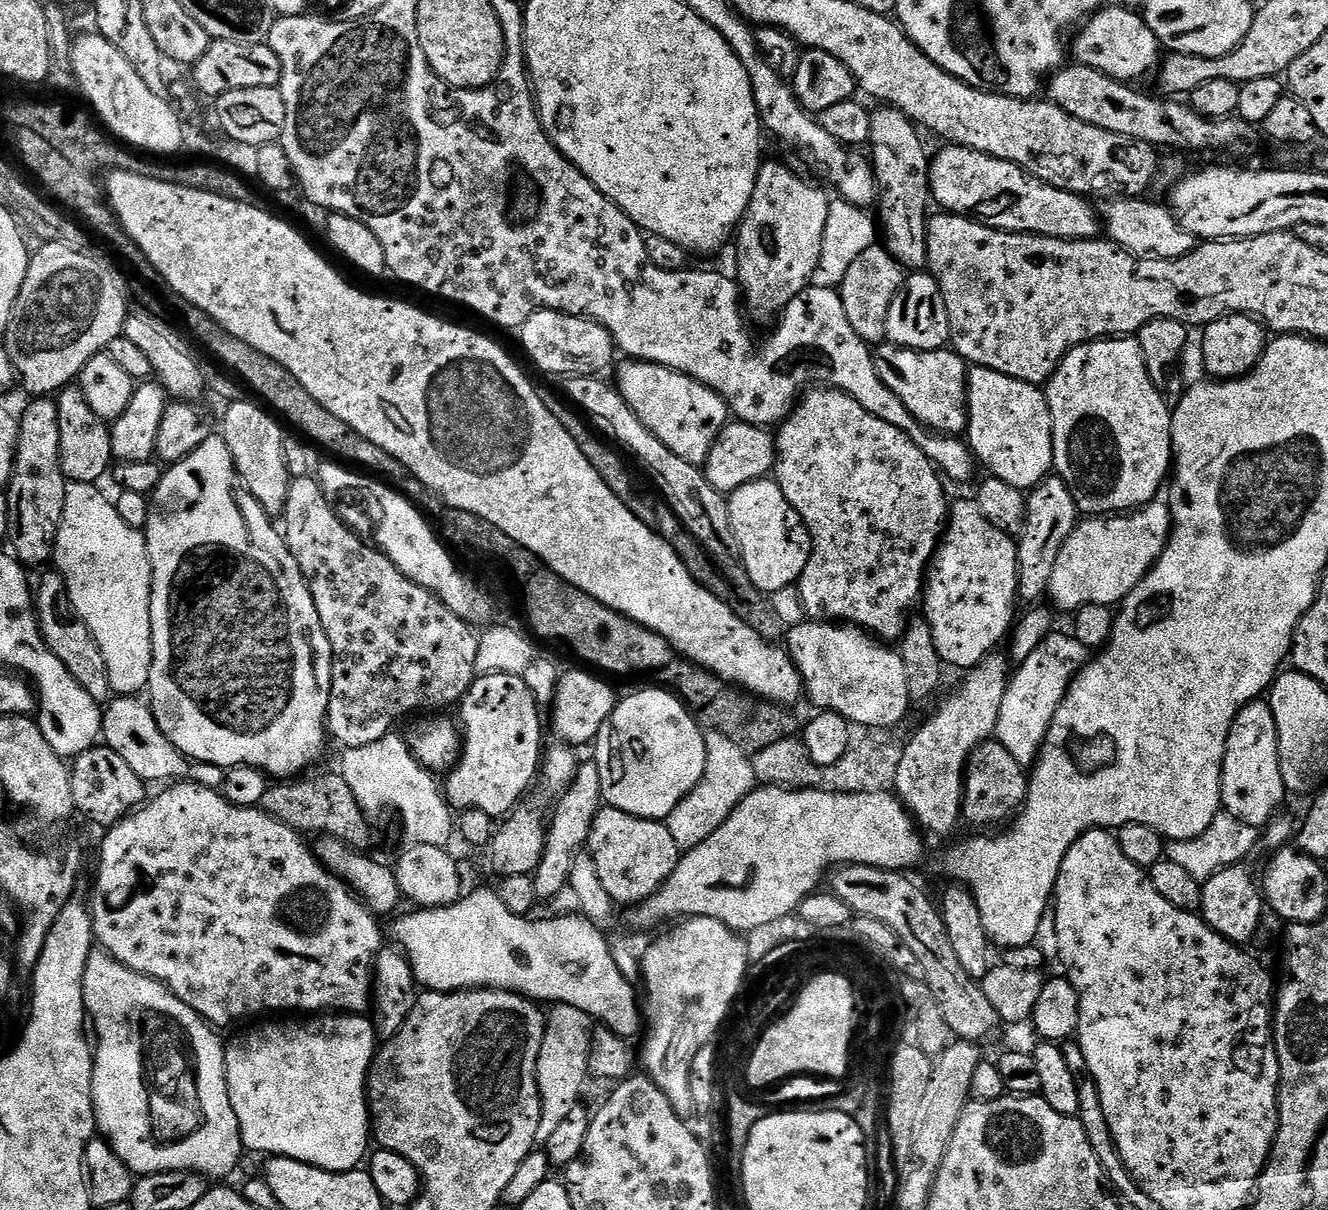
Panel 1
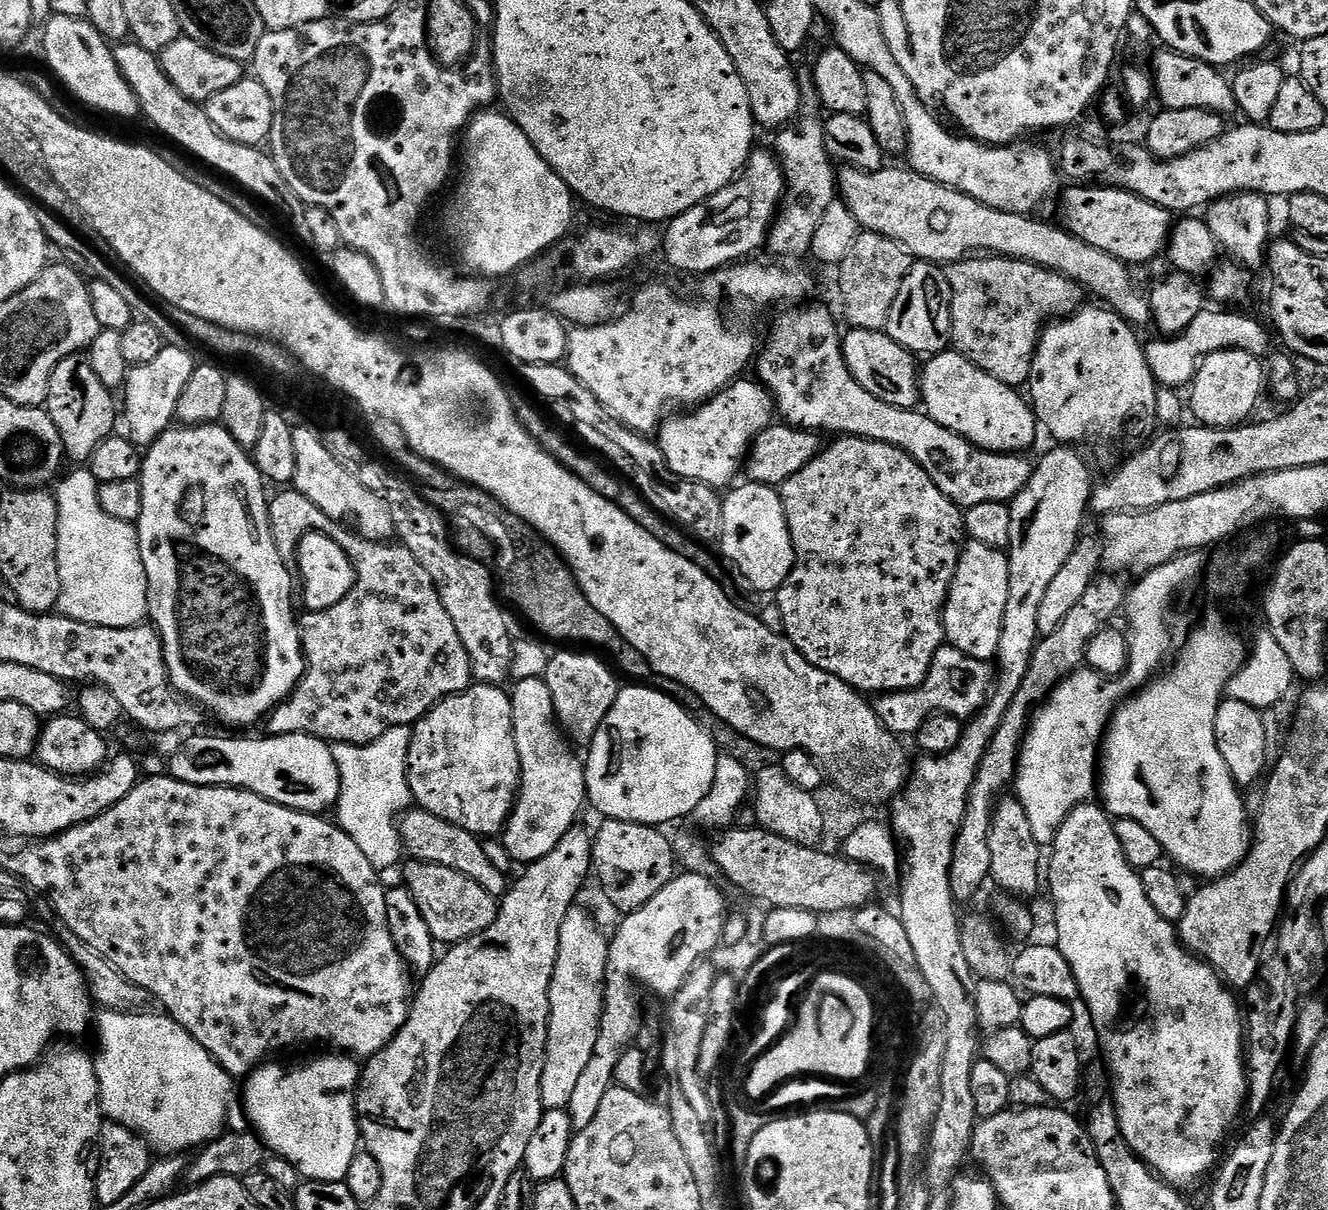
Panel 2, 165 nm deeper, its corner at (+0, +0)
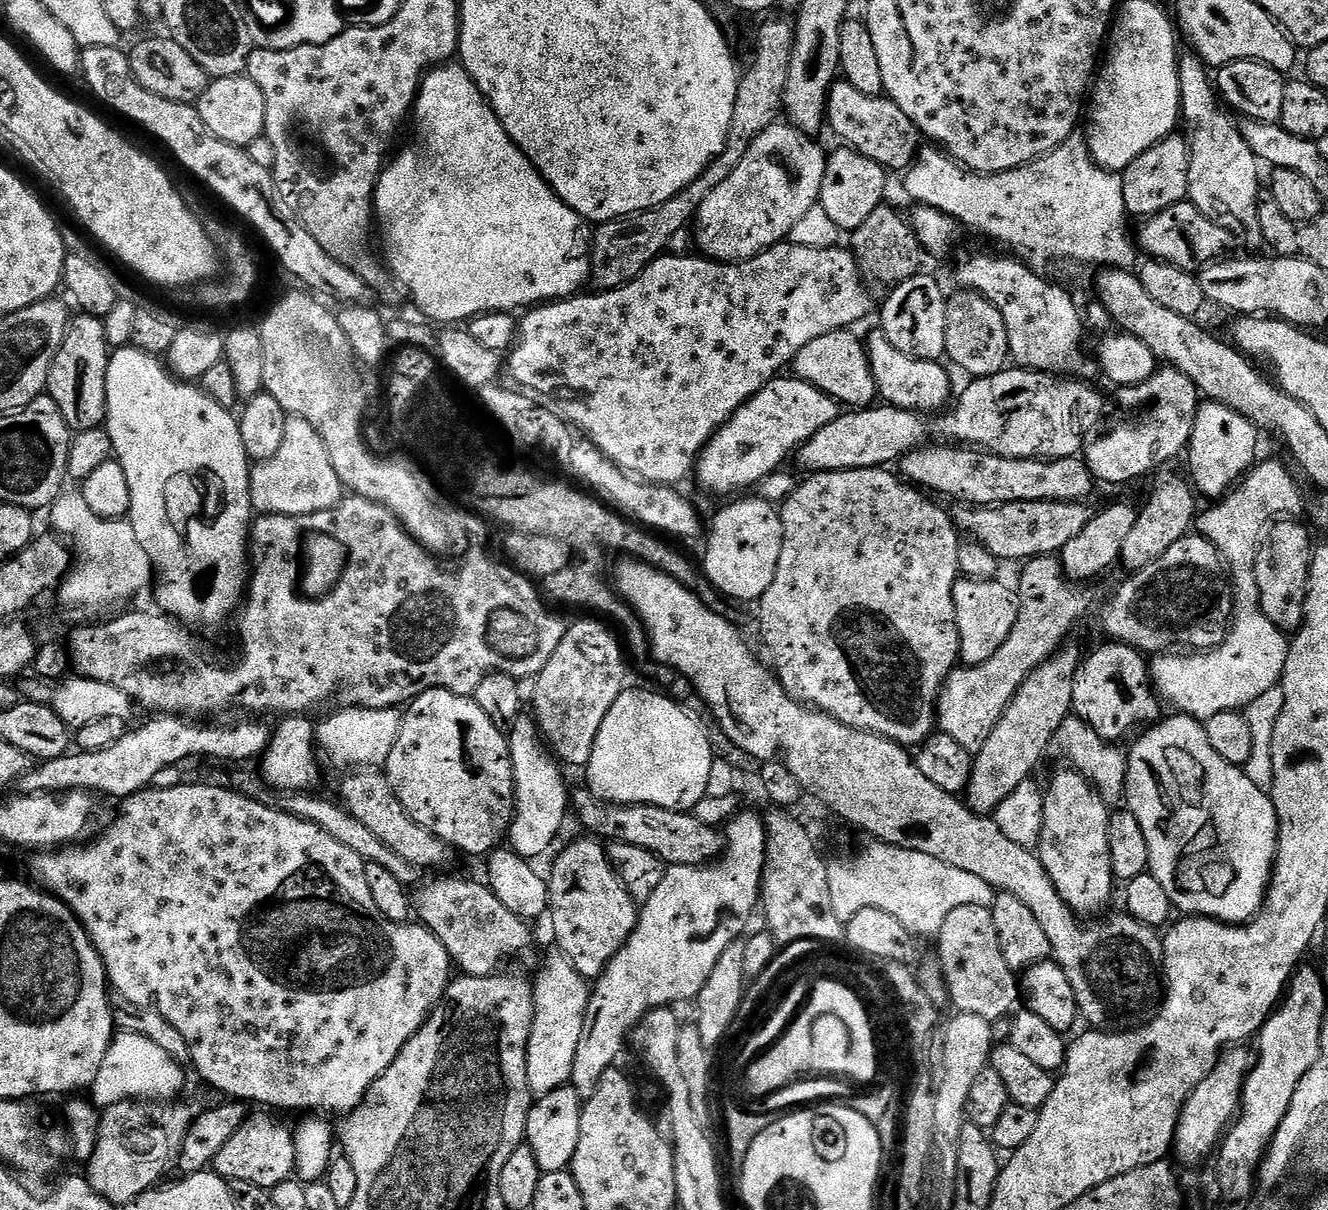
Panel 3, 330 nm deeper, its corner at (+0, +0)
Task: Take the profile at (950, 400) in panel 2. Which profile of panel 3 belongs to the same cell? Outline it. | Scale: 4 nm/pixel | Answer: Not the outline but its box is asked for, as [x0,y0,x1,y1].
[866,330,954,414]

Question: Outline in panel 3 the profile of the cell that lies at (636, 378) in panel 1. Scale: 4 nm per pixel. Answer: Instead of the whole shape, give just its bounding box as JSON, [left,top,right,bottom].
[695,374,841,492]

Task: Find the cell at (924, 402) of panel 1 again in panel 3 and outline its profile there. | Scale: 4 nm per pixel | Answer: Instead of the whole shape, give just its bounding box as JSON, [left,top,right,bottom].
[790,328,878,410]

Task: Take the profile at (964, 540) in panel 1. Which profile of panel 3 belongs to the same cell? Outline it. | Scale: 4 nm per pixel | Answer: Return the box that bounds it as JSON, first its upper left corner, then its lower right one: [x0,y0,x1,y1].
[954,578,1020,666]

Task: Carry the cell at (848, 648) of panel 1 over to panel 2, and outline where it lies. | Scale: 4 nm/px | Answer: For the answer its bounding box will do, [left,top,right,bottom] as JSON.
[874,646,994,738]

